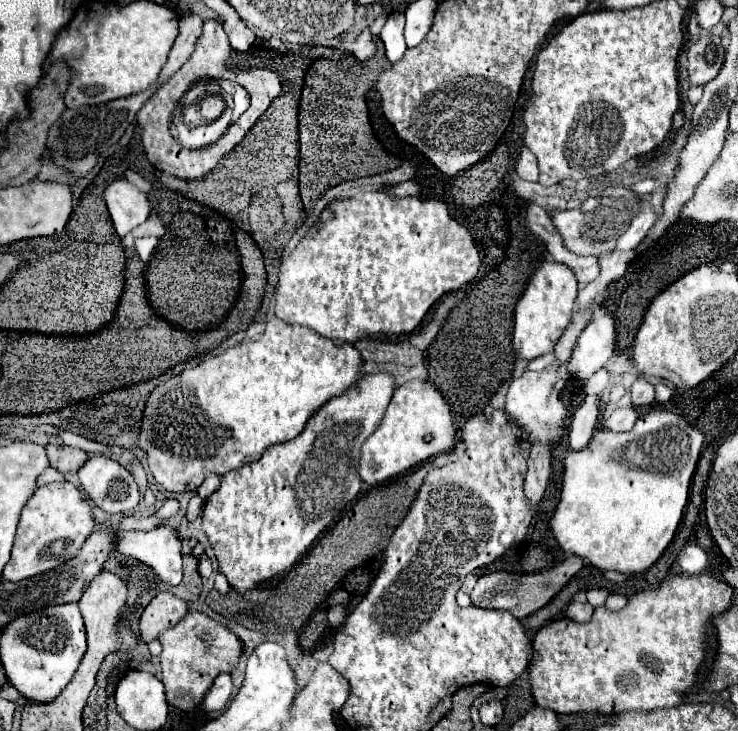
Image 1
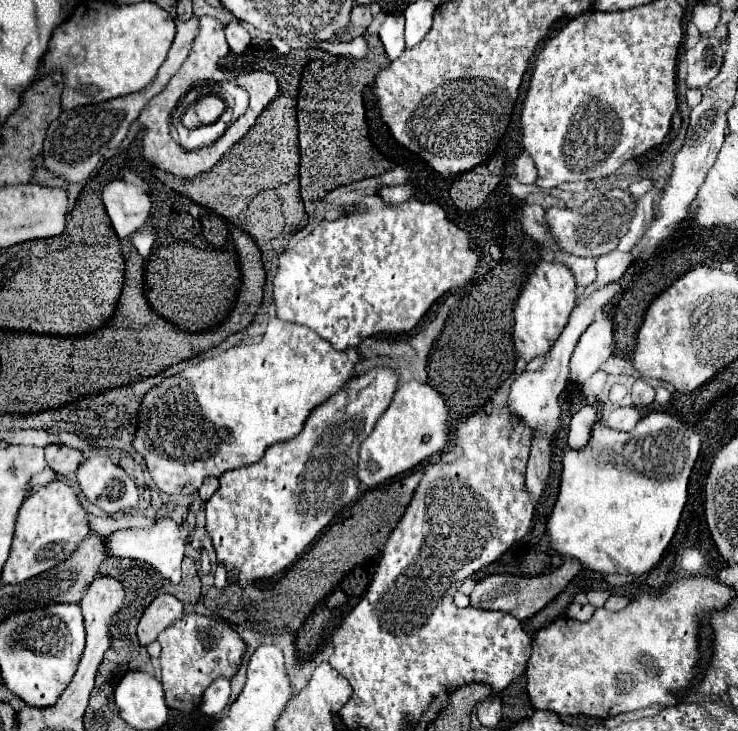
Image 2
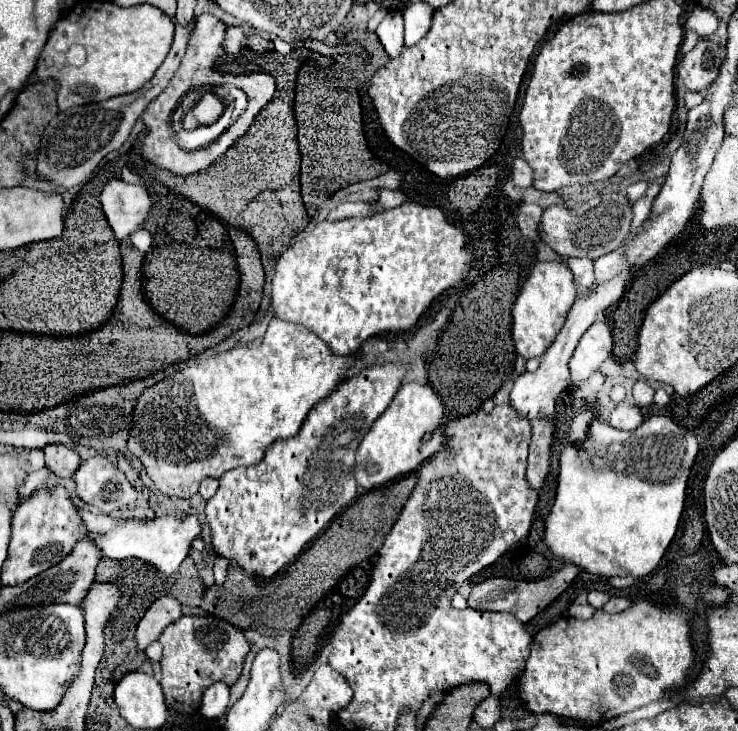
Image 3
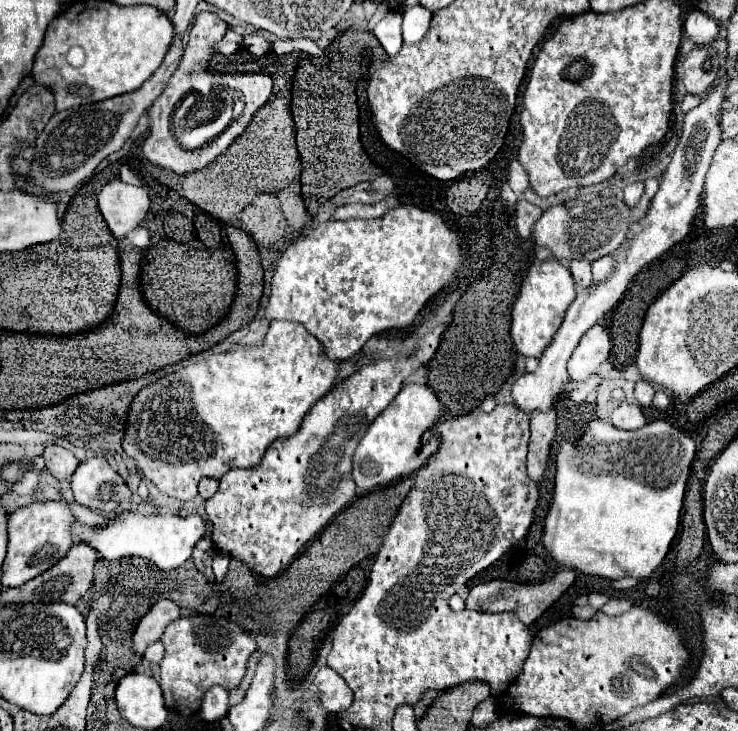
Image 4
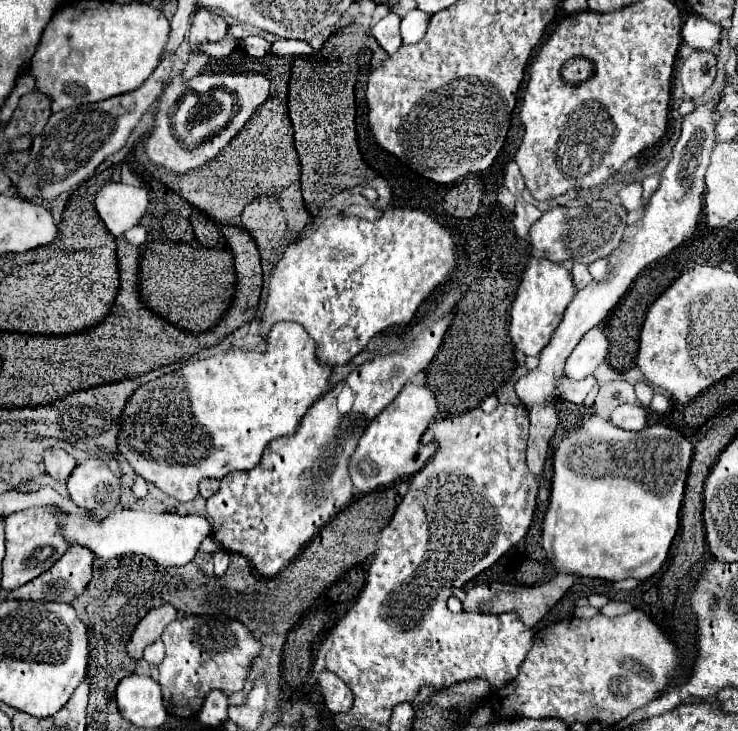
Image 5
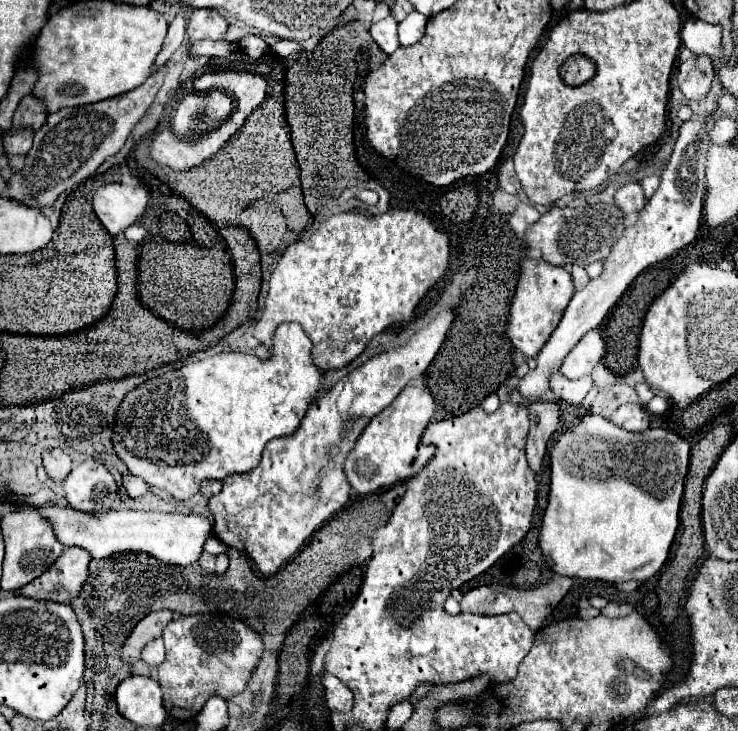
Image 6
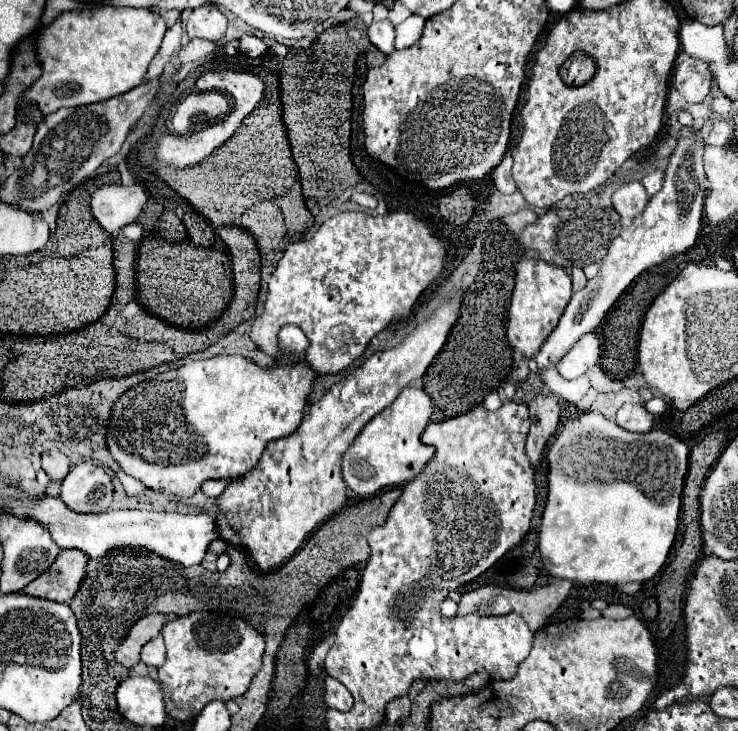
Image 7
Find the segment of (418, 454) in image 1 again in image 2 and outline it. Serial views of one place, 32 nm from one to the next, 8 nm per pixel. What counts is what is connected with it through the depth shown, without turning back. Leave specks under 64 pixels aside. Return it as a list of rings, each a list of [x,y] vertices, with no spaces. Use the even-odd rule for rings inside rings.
[[[416,380],[402,384],[396,390],[388,410],[376,422],[374,432],[360,446],[358,480],[364,486],[374,488],[396,474],[416,468],[426,458],[430,458],[438,452],[444,452],[452,444],[452,428],[450,426],[452,426],[452,422],[450,422],[448,406],[430,384],[416,382]],[[426,434],[430,436],[430,440],[422,442]]]

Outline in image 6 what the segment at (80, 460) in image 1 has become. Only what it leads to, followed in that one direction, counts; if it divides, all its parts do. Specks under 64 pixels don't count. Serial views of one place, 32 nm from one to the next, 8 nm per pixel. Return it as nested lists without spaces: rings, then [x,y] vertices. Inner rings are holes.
[[[60,448],[44,450],[42,460],[44,460],[44,468],[46,468],[48,476],[50,476],[52,480],[60,480],[60,482],[66,480],[66,476],[70,474],[70,470],[72,470],[72,466],[74,466],[72,458],[70,458],[64,450],[60,450]]]

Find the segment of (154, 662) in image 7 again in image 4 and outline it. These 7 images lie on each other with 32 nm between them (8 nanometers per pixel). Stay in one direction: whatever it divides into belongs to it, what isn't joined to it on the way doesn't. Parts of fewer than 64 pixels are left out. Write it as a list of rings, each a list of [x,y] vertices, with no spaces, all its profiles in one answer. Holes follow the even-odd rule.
[[[160,642],[150,644],[150,646],[146,648],[146,652],[144,652],[144,658],[146,658],[148,662],[156,662],[156,664],[162,660],[162,656],[164,656],[164,646],[162,646]]]

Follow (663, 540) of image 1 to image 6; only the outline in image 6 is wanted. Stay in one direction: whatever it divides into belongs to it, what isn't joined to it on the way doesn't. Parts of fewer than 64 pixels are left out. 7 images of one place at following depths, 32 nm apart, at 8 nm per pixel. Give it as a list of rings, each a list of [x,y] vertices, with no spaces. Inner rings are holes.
[[[590,414],[572,424],[550,452],[550,496],[540,526],[540,548],[560,576],[582,580],[648,580],[666,562],[678,530],[680,500],[688,474],[690,444],[666,428],[628,432],[610,420]]]

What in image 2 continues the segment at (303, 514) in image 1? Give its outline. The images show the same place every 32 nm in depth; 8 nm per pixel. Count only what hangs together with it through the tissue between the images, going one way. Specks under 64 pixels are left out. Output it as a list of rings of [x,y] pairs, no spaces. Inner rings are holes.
[[[378,368],[356,376],[348,388],[342,388],[336,396],[330,396],[304,424],[300,436],[270,446],[262,460],[244,468],[230,470],[220,476],[220,488],[204,506],[206,532],[216,550],[218,562],[226,568],[228,578],[242,588],[256,580],[270,578],[294,564],[294,556],[308,550],[316,536],[348,506],[356,500],[360,480],[356,476],[358,450],[364,438],[372,432],[376,422],[388,408],[398,384],[398,374],[390,368]]]

